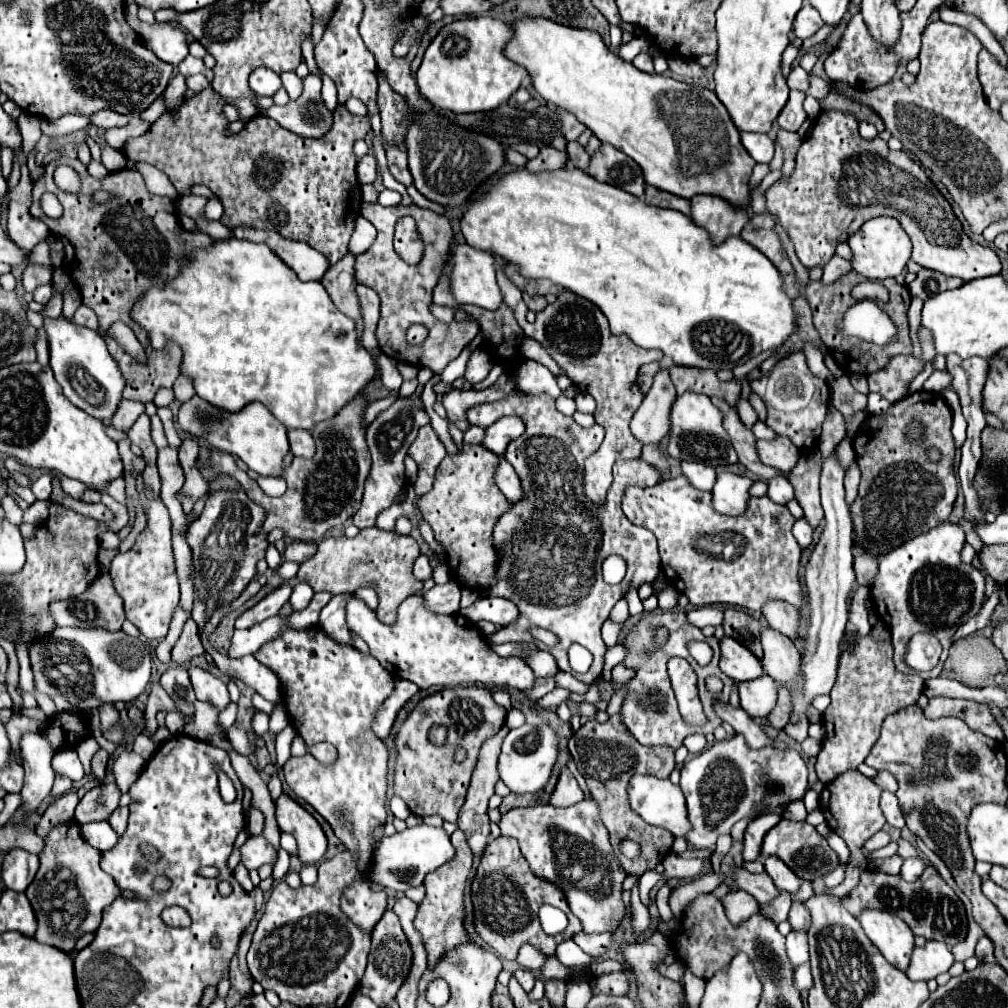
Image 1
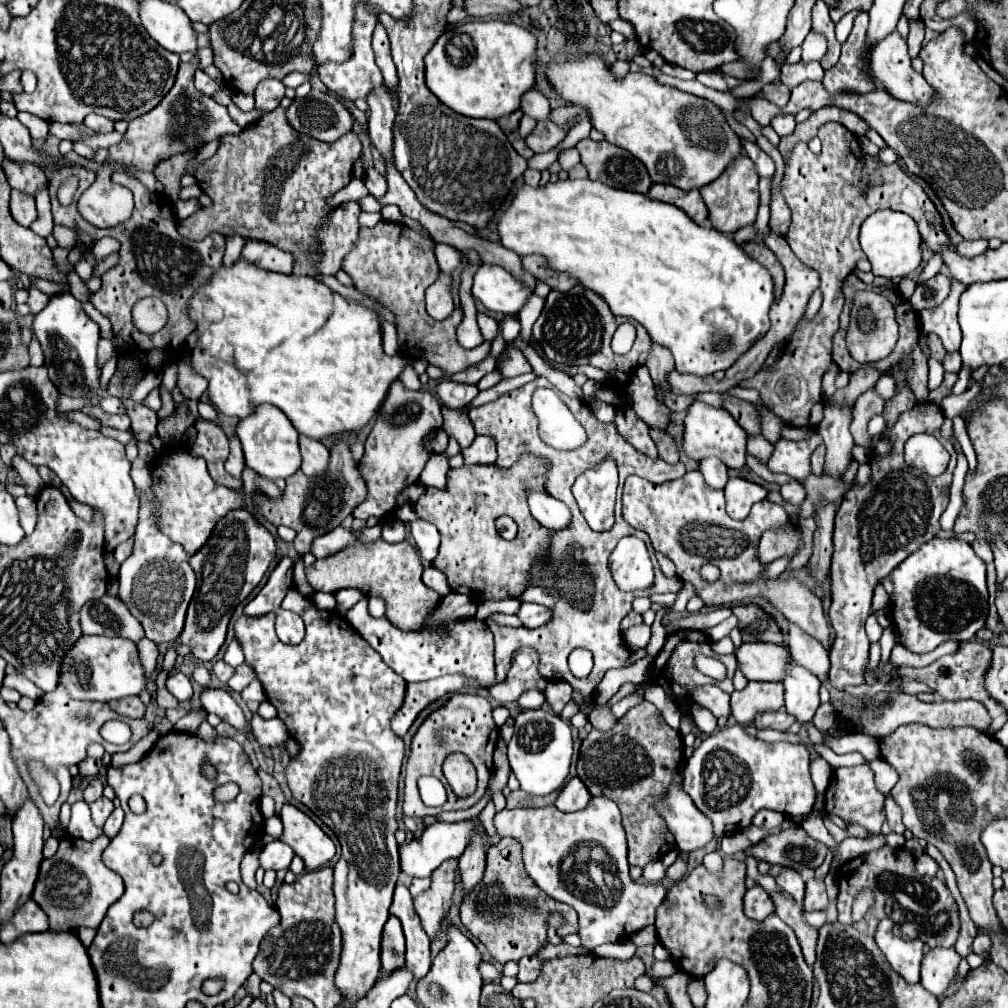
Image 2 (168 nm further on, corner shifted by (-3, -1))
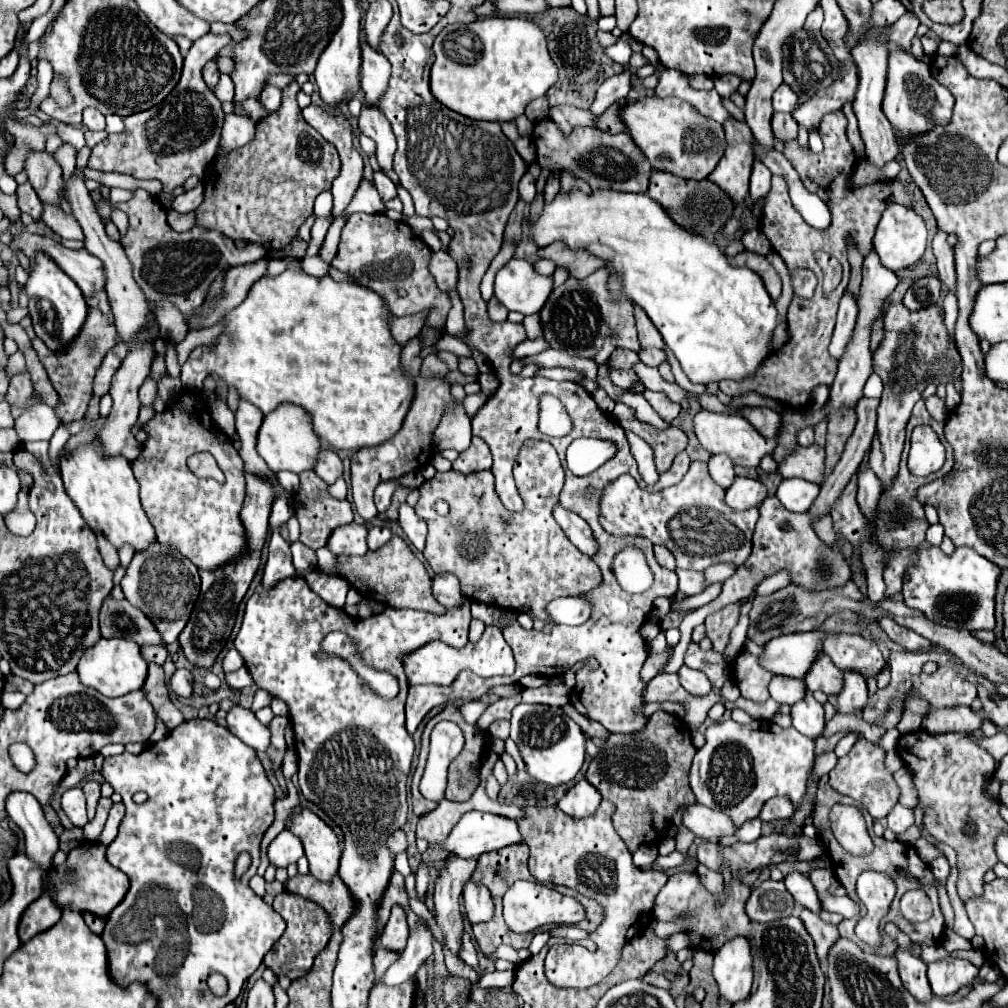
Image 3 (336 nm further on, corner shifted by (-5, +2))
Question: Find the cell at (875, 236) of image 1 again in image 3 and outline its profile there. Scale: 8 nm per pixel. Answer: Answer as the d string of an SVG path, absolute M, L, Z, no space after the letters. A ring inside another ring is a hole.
M892 205L892 207L886 207L886 211L882 213L882 219L876 227L872 243L874 243L874 251L878 253L878 257L886 269L900 271L906 267L914 267L926 251L926 225L924 225L922 217L916 215L914 209Z

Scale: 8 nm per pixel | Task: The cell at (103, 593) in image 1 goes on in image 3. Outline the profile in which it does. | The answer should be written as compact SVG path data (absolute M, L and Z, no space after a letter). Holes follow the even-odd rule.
M110 595L102 601L100 631L102 637L122 637L138 645L164 643L144 613L132 607L126 599L118 601Z

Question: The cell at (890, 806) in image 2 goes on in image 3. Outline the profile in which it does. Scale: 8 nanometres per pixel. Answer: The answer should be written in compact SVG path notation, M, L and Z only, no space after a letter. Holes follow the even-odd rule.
M896 803L892 807L892 811L888 813L888 829L894 833L902 833L906 831L910 825L914 825L914 811L910 807L904 807L900 803Z

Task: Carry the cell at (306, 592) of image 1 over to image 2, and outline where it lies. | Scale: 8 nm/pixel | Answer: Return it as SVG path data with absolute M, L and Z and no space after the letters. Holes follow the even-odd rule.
M298 558L298 560L294 562L294 584L296 584L296 588L298 588L304 596L312 596L312 594L314 594L312 586L310 586L310 584L308 584L308 580L306 580L302 558Z

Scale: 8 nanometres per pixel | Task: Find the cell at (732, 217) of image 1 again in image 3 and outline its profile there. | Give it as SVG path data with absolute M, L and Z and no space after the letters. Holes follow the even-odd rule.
M726 121L726 151L720 159L718 167L708 177L712 183L716 183L730 199L732 203L740 205L750 195L750 171L754 153L750 147L750 129L742 121Z

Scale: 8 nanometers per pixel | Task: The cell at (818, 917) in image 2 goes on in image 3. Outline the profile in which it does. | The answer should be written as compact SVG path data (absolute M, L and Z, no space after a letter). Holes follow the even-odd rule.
M826 895L826 897L822 897L820 901L822 901L822 911L840 913L840 915L844 915L846 919L858 915L858 905L856 905L854 901L850 901L848 897L832 897L832 895Z

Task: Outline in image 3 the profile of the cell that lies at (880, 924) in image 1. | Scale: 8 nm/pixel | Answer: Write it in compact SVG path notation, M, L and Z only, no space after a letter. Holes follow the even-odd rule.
M886 923L884 933L896 943L894 959L898 961L898 973L900 973L900 979L902 979L904 987L916 999L928 1001L930 995L932 995L932 991L930 991L930 983L926 979L926 963L922 959L914 957L914 953L912 953L914 943L894 923Z

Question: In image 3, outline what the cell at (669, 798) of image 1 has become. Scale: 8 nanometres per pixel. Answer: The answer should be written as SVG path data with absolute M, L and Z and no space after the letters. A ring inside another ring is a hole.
M700 803L686 805L686 809L682 813L682 825L686 829L690 829L698 839L704 839L704 841L716 841L720 837L734 835L734 831L736 831L736 827L734 827L732 819L728 819L728 815L724 815L722 811L708 809Z

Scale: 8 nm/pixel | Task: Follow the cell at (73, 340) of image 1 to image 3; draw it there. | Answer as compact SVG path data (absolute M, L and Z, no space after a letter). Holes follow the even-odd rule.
M40 255L40 259L32 263L32 271L26 283L26 293L30 297L28 307L30 307L30 317L34 321L36 335L52 351L56 353L64 351L78 337L88 317L88 305L84 301L82 291L76 287L72 279L68 279L68 275L64 275L64 271L56 267L56 263L52 263L46 255Z

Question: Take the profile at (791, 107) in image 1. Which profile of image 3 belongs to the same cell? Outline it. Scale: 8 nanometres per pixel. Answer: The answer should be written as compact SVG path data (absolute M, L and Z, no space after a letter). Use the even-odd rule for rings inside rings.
M774 113L772 131L774 131L774 137L778 137L780 141L788 141L798 135L798 123L790 113Z

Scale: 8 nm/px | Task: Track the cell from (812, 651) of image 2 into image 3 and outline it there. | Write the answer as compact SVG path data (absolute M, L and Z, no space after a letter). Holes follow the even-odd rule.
M820 653L806 673L804 683L810 691L820 689L826 695L836 695L836 691L842 687L842 671L832 663L832 659L828 659L826 653Z

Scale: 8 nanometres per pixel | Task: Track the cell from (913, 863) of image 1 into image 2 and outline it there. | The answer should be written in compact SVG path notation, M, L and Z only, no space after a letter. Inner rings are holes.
M922 854L922 856L916 860L916 870L918 870L918 874L936 876L936 872L938 872L938 864L936 864L928 854Z

